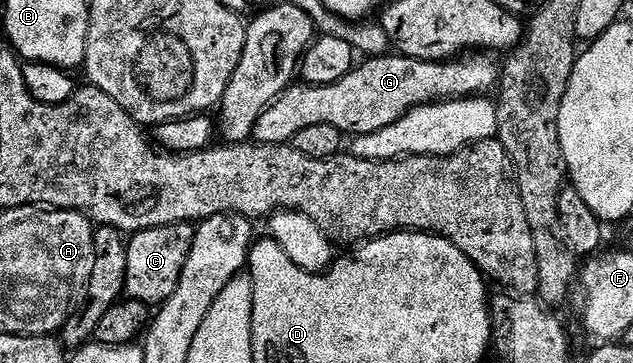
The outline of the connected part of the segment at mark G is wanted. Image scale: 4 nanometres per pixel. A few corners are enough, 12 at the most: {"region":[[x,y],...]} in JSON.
{"region":[[491,53],[446,62],[385,56],[334,84],[293,84],[251,136],[283,146],[302,128],[388,128],[444,99],[489,93]]}

